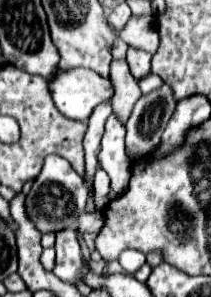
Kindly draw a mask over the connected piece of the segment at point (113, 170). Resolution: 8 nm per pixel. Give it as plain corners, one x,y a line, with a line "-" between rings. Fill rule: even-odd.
112,114
106,121
102,151
98,153
100,167
110,175
110,193
108,199
116,199
130,181
130,159
124,151
124,135
126,127

